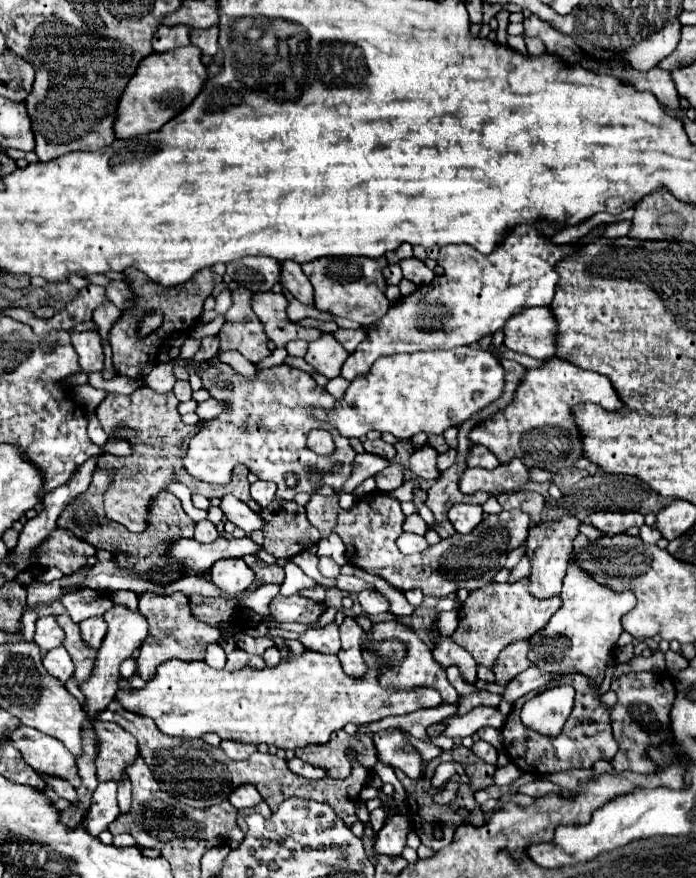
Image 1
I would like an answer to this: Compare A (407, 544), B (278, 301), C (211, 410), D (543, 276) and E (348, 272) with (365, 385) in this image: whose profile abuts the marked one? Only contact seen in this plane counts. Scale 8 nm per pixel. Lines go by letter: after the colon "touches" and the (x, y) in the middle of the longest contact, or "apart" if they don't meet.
A: apart
B: apart
C: apart
D: touches (410, 352)
E: apart

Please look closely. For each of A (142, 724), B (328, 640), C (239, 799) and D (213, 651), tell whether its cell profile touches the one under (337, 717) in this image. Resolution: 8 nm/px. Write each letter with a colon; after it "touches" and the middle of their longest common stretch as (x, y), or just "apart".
A: touches (154, 722)
B: touches (321, 652)
C: apart
D: touches (212, 666)

